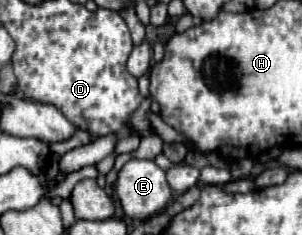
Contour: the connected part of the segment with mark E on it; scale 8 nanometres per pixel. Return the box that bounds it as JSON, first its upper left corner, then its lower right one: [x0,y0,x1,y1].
[115,159,173,219]

